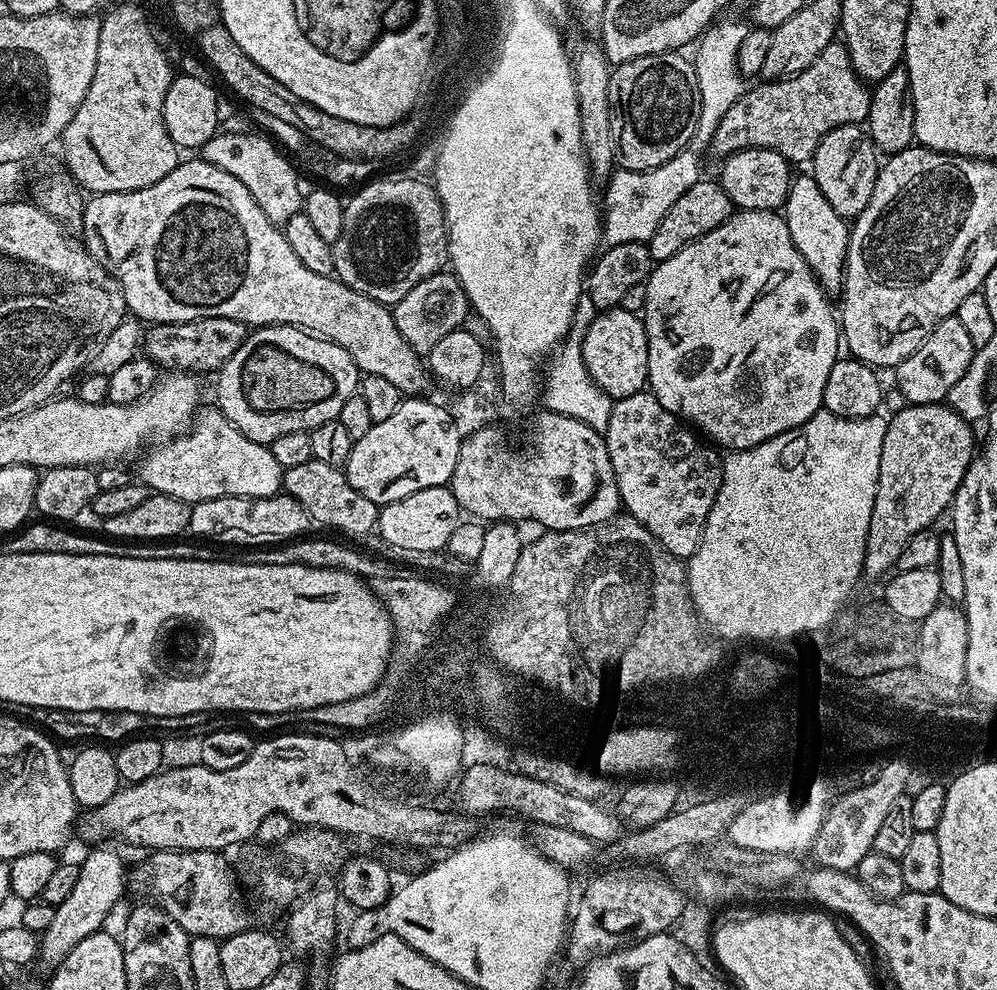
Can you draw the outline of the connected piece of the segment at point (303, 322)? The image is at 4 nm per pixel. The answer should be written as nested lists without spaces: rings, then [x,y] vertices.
[[[202,158],[196,160],[185,159],[177,164],[162,182],[154,182],[154,186],[146,186],[142,190],[130,190],[129,192],[97,192],[85,203],[84,206],[84,226],[82,229],[82,240],[90,249],[93,258],[95,258],[102,267],[108,269],[108,273],[122,286],[128,312],[141,322],[147,322],[149,325],[158,324],[184,324],[194,323],[196,319],[204,318],[230,318],[237,319],[247,326],[263,326],[265,324],[292,324],[295,328],[307,328],[313,334],[319,334],[324,339],[342,346],[354,358],[356,367],[364,374],[378,374],[386,378],[389,382],[394,382],[402,394],[420,394],[424,387],[430,381],[429,373],[422,363],[421,353],[416,352],[398,334],[398,326],[392,317],[392,308],[386,304],[379,304],[377,300],[366,298],[366,294],[358,294],[350,286],[346,286],[342,281],[336,279],[335,275],[323,276],[314,274],[314,270],[306,270],[302,266],[302,261],[298,259],[298,254],[290,250],[290,242],[286,242],[283,231],[277,225],[262,214],[262,206],[254,202],[254,194],[234,178],[234,174],[226,174],[218,166],[206,162]]]

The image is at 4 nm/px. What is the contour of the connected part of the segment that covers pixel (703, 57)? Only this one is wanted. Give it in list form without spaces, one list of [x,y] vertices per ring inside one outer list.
[[[723,20],[705,29],[695,45],[696,54],[692,56],[695,76],[698,78],[700,114],[689,147],[654,170],[628,171],[618,168],[608,178],[601,231],[601,239],[607,247],[623,242],[647,243],[674,202],[701,179],[700,156],[697,152],[702,146],[706,148],[711,145],[718,123],[744,91],[743,77],[737,70],[737,56],[746,34],[752,28],[746,20]]]

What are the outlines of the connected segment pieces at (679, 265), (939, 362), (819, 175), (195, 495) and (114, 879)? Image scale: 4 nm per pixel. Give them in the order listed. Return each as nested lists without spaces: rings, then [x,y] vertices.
[[[733,211],[728,220],[722,222],[722,226],[710,230],[710,234],[702,234],[702,238],[691,240],[682,250],[678,250],[678,254],[659,261],[649,272],[644,289],[646,302],[642,319],[648,339],[647,387],[667,412],[695,426],[701,433],[704,431],[709,436],[707,437],[709,441],[724,440],[725,449],[728,450],[753,448],[790,428],[797,428],[802,422],[809,420],[815,412],[821,411],[826,378],[830,378],[830,370],[836,365],[842,352],[842,329],[834,311],[833,301],[832,304],[828,301],[831,300],[829,293],[820,287],[810,266],[806,266],[802,254],[798,254],[790,238],[790,230],[779,211]]]
[[[956,315],[948,316],[938,322],[935,330],[926,337],[922,346],[910,354],[894,370],[896,384],[905,396],[908,404],[939,404],[947,401],[948,392],[966,374],[966,366],[970,366],[974,349],[970,342],[970,334],[958,322]]]
[[[847,124],[830,130],[818,142],[810,161],[810,175],[818,182],[818,190],[826,194],[826,202],[838,210],[845,221],[855,221],[866,210],[870,194],[874,194],[874,182],[878,171],[878,149],[873,144],[867,131],[859,124]]]
[[[205,407],[193,419],[188,431],[149,447],[139,457],[139,483],[153,493],[173,496],[189,506],[210,498],[248,496],[257,500],[277,495],[284,487],[285,468],[278,466],[271,447],[246,438],[220,413],[219,407],[211,407]]]
[[[96,846],[93,847],[91,850],[93,850],[92,853],[89,854],[88,857],[85,858],[84,861],[79,861],[78,867],[80,870],[80,873],[78,874],[78,882],[74,882],[74,890],[70,890],[70,895],[66,897],[66,899],[61,902],[61,904],[56,905],[56,909],[54,910],[54,919],[50,922],[50,926],[46,926],[46,930],[42,933],[39,933],[38,939],[40,942],[40,950],[38,953],[38,960],[39,963],[44,963],[46,967],[48,967],[48,970],[54,970],[56,969],[61,962],[64,961],[66,958],[66,954],[70,954],[70,950],[74,950],[74,946],[78,946],[78,942],[82,942],[82,938],[90,938],[90,934],[94,934],[95,932],[101,931],[105,927],[104,924],[108,920],[108,915],[111,914],[112,911],[116,908],[116,903],[119,902],[120,899],[124,896],[124,880],[126,884],[126,868],[124,872],[124,860],[122,857],[119,856],[118,853],[115,852],[112,848],[106,848],[110,846]]]

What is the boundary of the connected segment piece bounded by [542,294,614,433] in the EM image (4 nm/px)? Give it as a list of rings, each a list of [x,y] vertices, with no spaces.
[[[586,294],[581,295],[570,330],[543,369],[542,396],[544,392],[543,407],[547,411],[566,414],[566,418],[578,418],[578,422],[586,422],[594,430],[604,433],[610,422],[610,410],[614,401],[606,394],[606,390],[597,386],[594,378],[590,378],[590,370],[586,370],[586,362],[580,349],[581,342],[586,338],[586,330],[590,330],[590,322],[594,322],[597,311],[594,302],[590,302]]]

